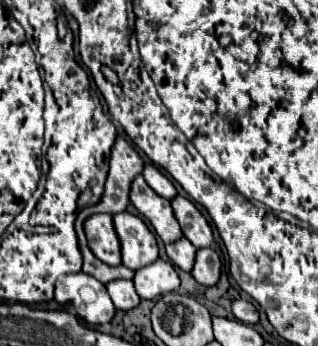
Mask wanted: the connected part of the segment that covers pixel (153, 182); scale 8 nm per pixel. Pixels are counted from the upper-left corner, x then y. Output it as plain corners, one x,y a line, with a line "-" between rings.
144,165
142,169
142,177
146,179
146,183
160,195
160,197
166,197
166,199
172,199
176,195
176,189
174,185
154,167
154,165

